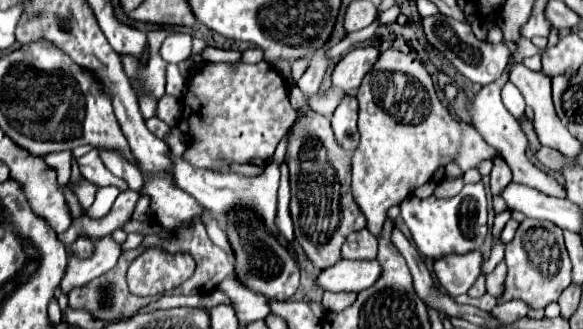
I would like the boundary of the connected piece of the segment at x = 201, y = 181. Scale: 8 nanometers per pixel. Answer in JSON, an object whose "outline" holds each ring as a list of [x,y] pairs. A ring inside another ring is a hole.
{"outline":[[[286,138],[278,144],[272,160],[268,162],[268,168],[260,176],[256,176],[256,178],[240,178],[240,176],[236,176],[232,172],[208,170],[208,168],[192,168],[192,164],[186,162],[182,156],[174,156],[172,152],[168,152],[168,158],[172,158],[172,162],[176,162],[176,166],[172,168],[172,178],[176,178],[176,184],[180,184],[180,188],[186,194],[192,194],[202,206],[206,206],[218,218],[224,216],[234,206],[240,206],[240,204],[242,206],[252,206],[252,210],[258,212],[262,222],[276,236],[278,236],[278,232],[276,232],[276,226],[274,226],[274,218],[276,218],[276,192],[278,192],[278,180],[280,180],[278,168],[284,162],[284,156],[286,156]]]}

